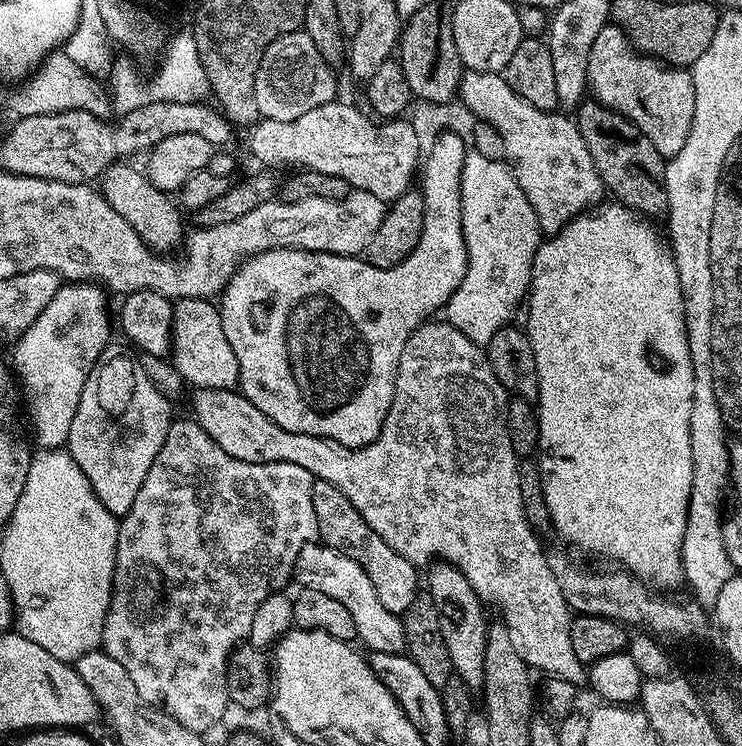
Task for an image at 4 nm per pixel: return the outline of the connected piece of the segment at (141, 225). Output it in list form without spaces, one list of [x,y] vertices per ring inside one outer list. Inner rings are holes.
[[[117,162],[109,166],[99,181],[99,191],[104,193],[110,206],[118,210],[118,214],[122,214],[130,226],[134,226],[142,242],[146,242],[153,252],[168,254],[173,251],[171,248],[179,249],[186,236],[186,227],[180,221],[182,212],[177,201],[169,193],[155,188],[141,169],[139,172],[128,164],[131,163]]]

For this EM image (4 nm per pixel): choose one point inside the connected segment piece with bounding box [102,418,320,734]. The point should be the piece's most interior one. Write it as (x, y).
(209, 536)

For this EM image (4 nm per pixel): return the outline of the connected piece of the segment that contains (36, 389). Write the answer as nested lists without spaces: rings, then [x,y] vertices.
[[[96,282],[61,283],[58,294],[54,294],[50,306],[46,306],[46,310],[42,310],[42,314],[38,314],[38,318],[34,318],[32,325],[20,333],[15,341],[17,344],[12,352],[11,363],[23,391],[25,388],[29,392],[28,400],[26,396],[26,416],[30,421],[35,443],[40,443],[41,449],[64,448],[68,443],[70,425],[74,422],[74,414],[78,414],[78,402],[82,398],[86,378],[90,378],[90,370],[94,370],[102,350],[110,343],[108,335],[111,334],[112,328],[108,325],[107,298],[109,299],[105,289]]]

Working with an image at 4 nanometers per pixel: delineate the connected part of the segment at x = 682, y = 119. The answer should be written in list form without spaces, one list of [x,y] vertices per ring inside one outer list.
[[[611,22],[598,30],[598,38],[594,38],[594,46],[590,49],[588,92],[597,104],[622,114],[638,126],[638,130],[654,142],[654,150],[658,150],[658,154],[671,158],[682,150],[682,146],[686,146],[686,138],[690,138],[690,126],[694,122],[691,71],[673,68],[655,56],[637,52],[624,31]]]

